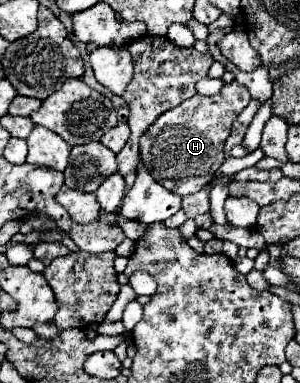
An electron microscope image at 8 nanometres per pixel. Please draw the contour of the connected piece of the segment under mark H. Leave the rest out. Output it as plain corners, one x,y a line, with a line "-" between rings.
237,82
231,86
233,94
201,96
196,93
193,98
163,112
141,136
139,148
143,166
147,166
155,182
159,182
163,188
185,196
199,192
203,186
207,186
207,182
211,182
215,170
225,160
224,143
231,132
233,120
251,100
251,94
245,86

